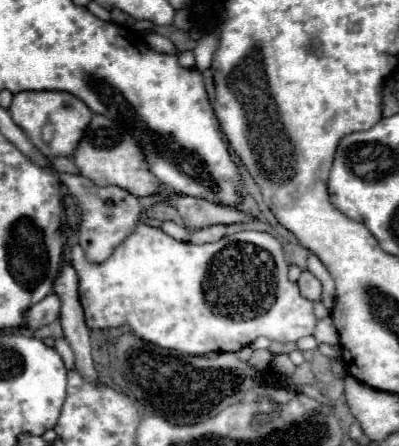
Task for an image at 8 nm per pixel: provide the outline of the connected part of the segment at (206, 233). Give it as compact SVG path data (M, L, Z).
M210 226L210 228L200 228L190 234L192 244L206 244L206 242L216 242L226 234L226 226Z

